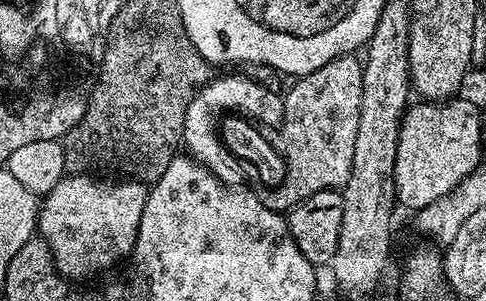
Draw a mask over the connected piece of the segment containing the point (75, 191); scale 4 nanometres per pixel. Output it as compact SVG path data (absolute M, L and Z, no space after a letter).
M69 174L60 179L43 196L38 207L39 238L48 242L56 268L69 280L96 275L99 271L114 266L119 259L124 261L131 256L138 237L138 225L142 221L142 209L148 200L149 188L139 181L120 181L124 183L95 183L95 181L91 174Z

